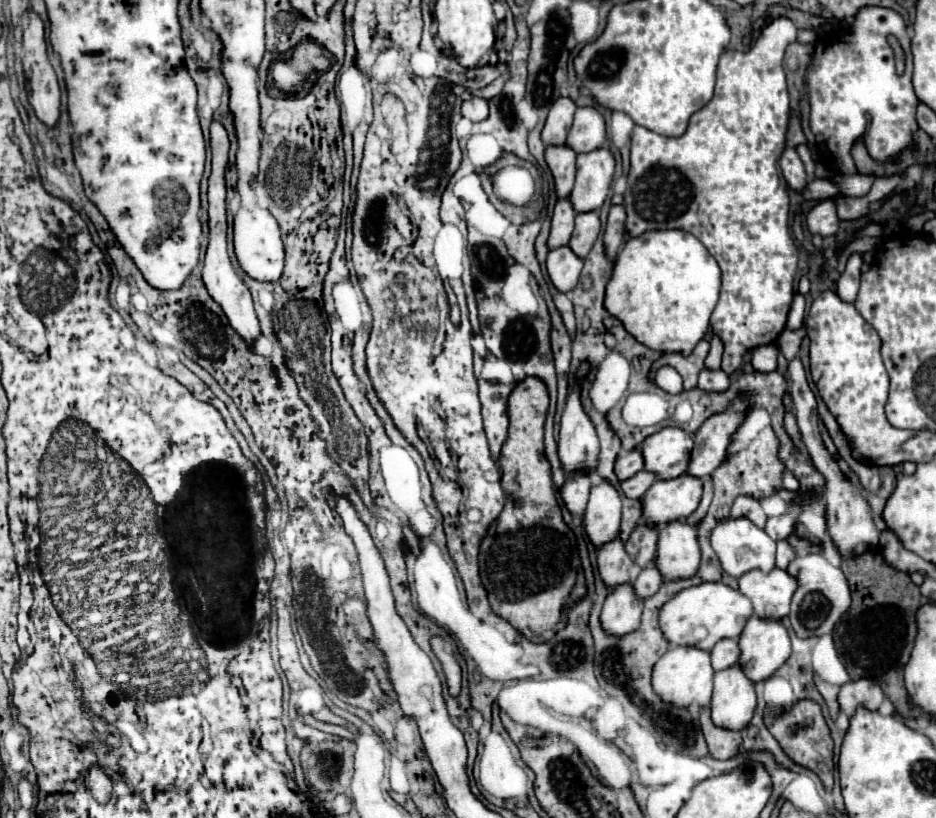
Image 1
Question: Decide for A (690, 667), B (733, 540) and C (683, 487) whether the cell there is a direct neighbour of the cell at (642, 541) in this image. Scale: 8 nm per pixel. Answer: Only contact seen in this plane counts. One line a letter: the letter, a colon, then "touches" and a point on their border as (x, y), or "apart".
A: apart
B: apart
C: touches (648, 525)

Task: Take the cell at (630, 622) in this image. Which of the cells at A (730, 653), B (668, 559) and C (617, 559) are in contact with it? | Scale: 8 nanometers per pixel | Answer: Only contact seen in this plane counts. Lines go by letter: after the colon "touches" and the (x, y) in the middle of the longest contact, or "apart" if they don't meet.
A: apart
B: apart
C: touches (620, 585)

